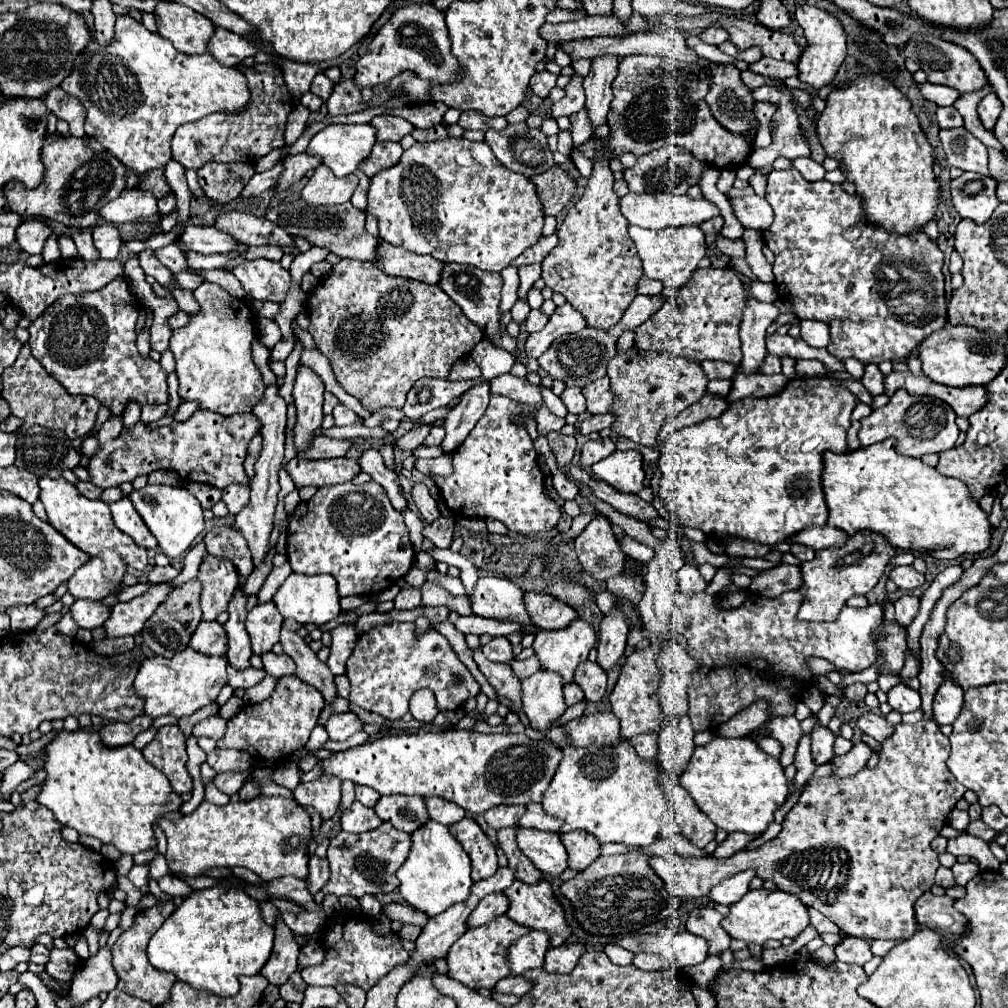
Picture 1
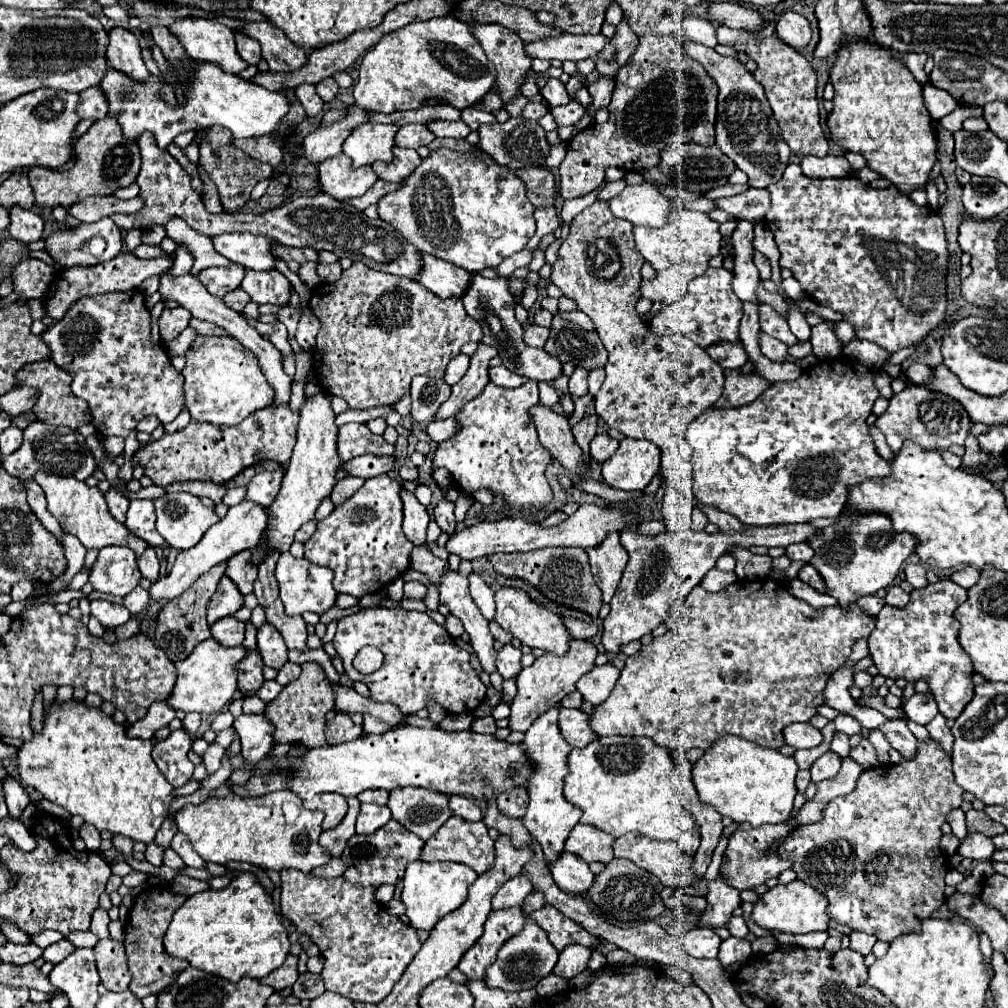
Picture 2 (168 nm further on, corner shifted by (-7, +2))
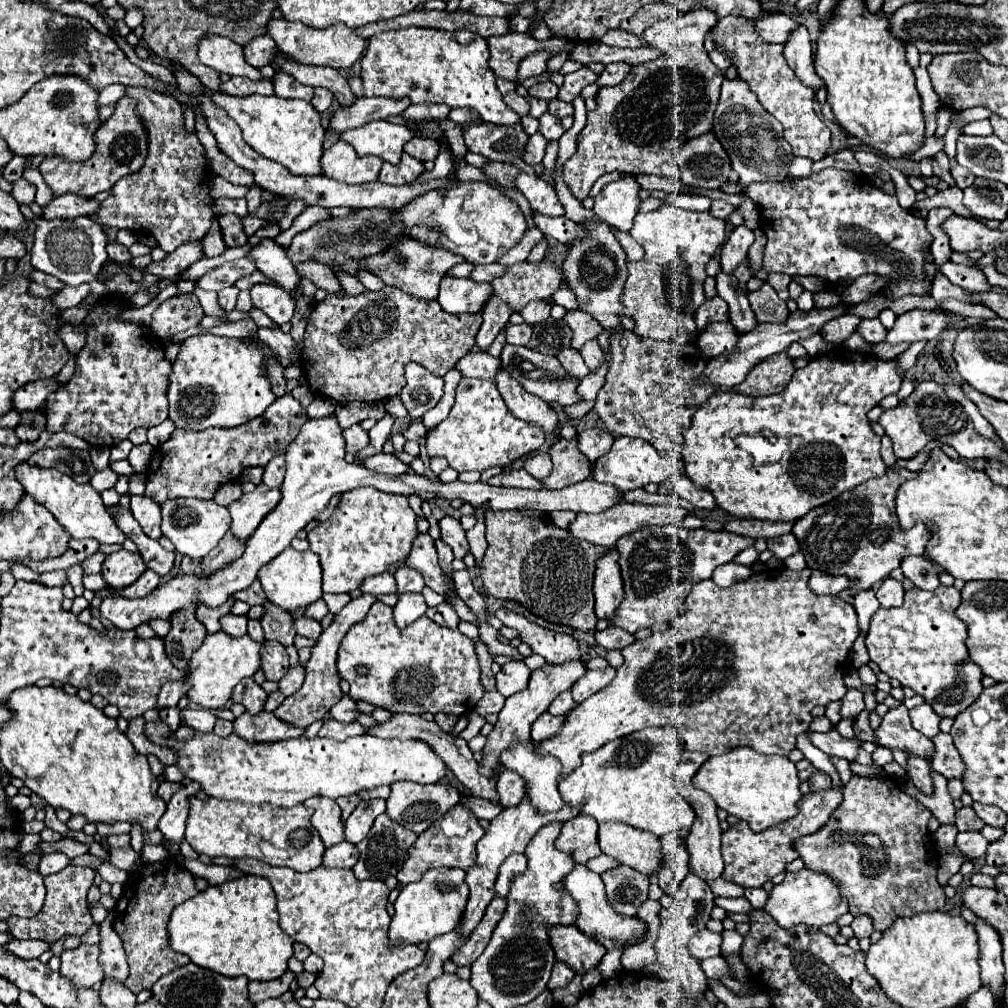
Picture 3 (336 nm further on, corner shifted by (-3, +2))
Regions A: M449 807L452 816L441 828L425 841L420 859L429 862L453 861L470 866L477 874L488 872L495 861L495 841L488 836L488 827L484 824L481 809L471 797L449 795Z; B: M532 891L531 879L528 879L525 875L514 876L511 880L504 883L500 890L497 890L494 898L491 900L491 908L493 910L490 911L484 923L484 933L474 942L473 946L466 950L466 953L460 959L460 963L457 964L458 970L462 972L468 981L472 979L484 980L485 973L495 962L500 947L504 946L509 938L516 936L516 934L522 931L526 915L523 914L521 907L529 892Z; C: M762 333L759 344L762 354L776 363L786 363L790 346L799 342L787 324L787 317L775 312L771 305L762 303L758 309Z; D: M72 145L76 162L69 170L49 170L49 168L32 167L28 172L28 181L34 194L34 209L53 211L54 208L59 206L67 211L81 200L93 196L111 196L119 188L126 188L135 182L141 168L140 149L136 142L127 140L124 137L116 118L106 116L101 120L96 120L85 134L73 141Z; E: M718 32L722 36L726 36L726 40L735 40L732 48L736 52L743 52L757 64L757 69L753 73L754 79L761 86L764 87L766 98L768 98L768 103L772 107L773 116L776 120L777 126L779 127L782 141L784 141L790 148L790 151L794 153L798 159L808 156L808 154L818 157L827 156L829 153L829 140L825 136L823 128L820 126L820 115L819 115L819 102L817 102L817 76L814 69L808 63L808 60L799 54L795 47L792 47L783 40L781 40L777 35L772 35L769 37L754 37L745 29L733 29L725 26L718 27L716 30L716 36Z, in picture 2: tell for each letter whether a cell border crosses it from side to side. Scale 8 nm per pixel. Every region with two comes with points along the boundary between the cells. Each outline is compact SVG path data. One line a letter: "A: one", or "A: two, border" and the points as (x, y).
A: two, border (452, 815), (460, 815), (468, 821), (482, 820)
B: two, border (520, 907), (506, 907), (493, 910)
C: two, border (762, 332), (764, 331), (776, 337), (788, 347)
D: one
E: one

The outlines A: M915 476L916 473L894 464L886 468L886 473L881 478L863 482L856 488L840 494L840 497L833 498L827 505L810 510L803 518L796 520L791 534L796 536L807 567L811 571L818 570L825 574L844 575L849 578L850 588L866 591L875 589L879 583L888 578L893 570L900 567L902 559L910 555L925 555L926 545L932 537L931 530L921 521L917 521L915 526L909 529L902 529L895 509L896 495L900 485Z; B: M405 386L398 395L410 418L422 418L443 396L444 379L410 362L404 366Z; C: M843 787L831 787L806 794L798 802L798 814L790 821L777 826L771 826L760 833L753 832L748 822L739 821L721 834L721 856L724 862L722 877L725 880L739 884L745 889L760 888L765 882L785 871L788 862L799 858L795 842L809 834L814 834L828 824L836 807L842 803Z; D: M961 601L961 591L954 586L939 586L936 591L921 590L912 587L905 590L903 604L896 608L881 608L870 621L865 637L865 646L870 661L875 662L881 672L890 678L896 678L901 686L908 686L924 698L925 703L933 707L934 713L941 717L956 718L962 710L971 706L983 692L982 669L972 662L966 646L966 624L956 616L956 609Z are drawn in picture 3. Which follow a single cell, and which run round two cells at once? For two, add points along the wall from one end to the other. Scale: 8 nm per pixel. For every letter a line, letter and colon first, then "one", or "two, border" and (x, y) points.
A: one
B: one
C: one
D: one

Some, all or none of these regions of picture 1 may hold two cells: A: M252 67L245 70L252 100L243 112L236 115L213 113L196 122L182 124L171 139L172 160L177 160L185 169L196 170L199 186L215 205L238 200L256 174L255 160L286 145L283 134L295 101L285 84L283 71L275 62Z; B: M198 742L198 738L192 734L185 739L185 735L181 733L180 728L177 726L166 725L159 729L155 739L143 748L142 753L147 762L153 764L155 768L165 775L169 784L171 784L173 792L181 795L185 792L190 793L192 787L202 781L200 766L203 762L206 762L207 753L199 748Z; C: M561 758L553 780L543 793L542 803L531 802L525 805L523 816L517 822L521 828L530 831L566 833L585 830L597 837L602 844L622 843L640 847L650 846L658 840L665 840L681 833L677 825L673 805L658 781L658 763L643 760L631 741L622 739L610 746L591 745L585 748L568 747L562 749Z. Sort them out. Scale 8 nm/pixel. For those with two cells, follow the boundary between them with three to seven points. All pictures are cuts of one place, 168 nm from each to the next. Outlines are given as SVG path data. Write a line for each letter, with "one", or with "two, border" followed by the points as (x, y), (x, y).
A: two, border (252, 165), (242, 161), (217, 162), (208, 160), (195, 169)
B: two, border (186, 739), (184, 750), (187, 760), (184, 764), (195, 783)
C: two, border (542, 803), (542, 807), (550, 815), (562, 821), (559, 829), (560, 832)

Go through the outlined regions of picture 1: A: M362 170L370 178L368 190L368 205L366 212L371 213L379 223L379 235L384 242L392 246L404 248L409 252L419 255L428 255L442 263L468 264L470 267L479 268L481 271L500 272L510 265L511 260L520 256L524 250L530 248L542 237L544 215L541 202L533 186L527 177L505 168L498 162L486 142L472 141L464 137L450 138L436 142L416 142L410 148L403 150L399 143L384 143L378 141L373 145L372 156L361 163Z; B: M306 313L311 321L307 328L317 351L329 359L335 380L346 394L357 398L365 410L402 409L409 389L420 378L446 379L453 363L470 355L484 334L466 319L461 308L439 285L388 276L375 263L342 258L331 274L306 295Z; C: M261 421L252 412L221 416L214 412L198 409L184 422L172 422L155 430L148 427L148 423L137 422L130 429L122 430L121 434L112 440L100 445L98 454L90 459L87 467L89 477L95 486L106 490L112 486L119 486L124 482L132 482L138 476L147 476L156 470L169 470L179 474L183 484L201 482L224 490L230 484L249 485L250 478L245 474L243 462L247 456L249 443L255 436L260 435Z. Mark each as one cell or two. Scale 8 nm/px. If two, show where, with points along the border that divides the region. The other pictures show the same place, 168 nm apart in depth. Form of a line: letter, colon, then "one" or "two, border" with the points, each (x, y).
A: two, border (403, 150), (399, 161), (394, 166), (378, 171), (370, 179)
B: one
C: one

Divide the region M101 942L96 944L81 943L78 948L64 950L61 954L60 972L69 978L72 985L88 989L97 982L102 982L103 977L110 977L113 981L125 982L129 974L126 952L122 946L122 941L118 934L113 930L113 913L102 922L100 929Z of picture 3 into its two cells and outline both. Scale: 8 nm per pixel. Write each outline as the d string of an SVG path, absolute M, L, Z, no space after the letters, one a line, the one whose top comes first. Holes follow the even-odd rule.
M113 913L102 922L100 929L101 942L99 946L101 953L99 962L105 977L110 977L113 981L125 982L129 974L126 952L122 946L122 941L113 930Z
M81 943L78 948L64 950L59 971L69 978L72 985L83 989L91 988L105 977L99 962L100 953L99 944Z

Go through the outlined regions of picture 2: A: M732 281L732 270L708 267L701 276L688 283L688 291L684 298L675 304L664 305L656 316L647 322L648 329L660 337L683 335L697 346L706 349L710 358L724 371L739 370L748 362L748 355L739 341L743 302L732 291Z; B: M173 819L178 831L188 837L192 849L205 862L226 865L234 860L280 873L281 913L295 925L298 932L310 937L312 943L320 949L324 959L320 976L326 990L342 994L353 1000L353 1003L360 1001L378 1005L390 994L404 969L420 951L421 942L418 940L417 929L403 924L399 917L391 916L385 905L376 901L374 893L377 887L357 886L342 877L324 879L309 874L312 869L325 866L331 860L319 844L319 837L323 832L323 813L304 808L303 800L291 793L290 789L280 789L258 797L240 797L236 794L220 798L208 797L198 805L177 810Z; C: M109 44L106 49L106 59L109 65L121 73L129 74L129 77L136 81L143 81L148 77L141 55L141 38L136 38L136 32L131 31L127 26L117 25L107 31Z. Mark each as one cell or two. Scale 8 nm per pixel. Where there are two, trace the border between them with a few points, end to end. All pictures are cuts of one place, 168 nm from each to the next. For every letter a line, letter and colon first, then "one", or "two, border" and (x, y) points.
A: two, border (738, 341), (720, 341), (706, 349)
B: two, border (280, 872), (285, 868), (294, 868), (308, 873)
C: one

